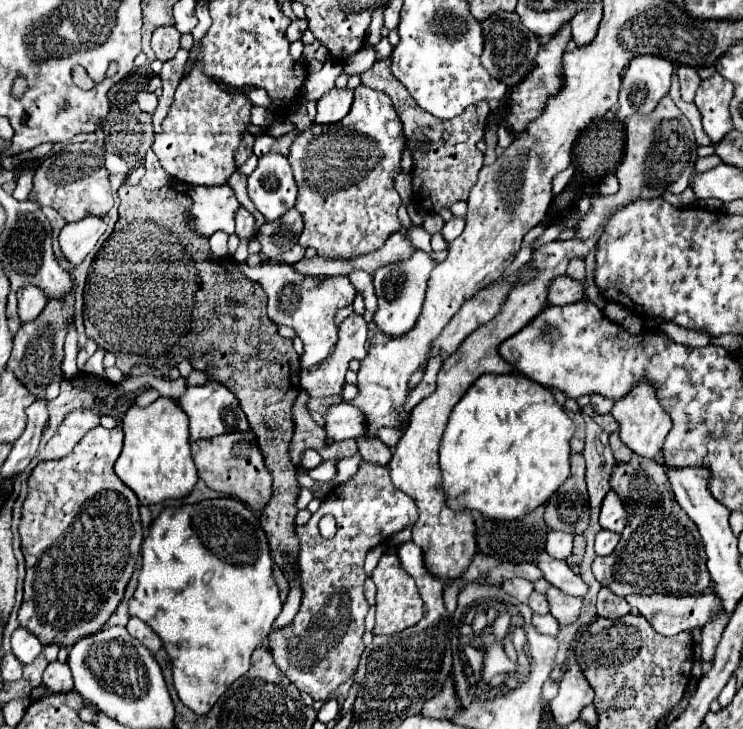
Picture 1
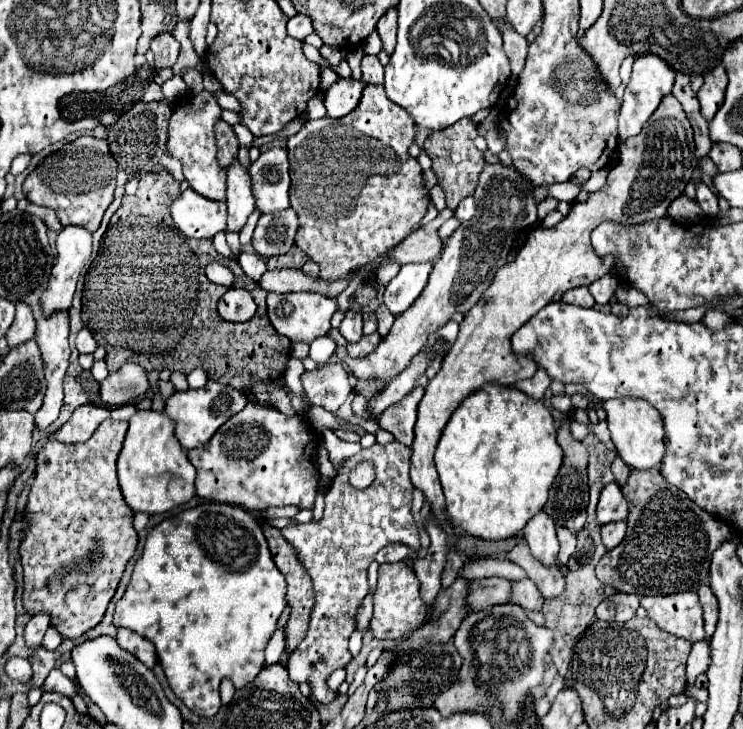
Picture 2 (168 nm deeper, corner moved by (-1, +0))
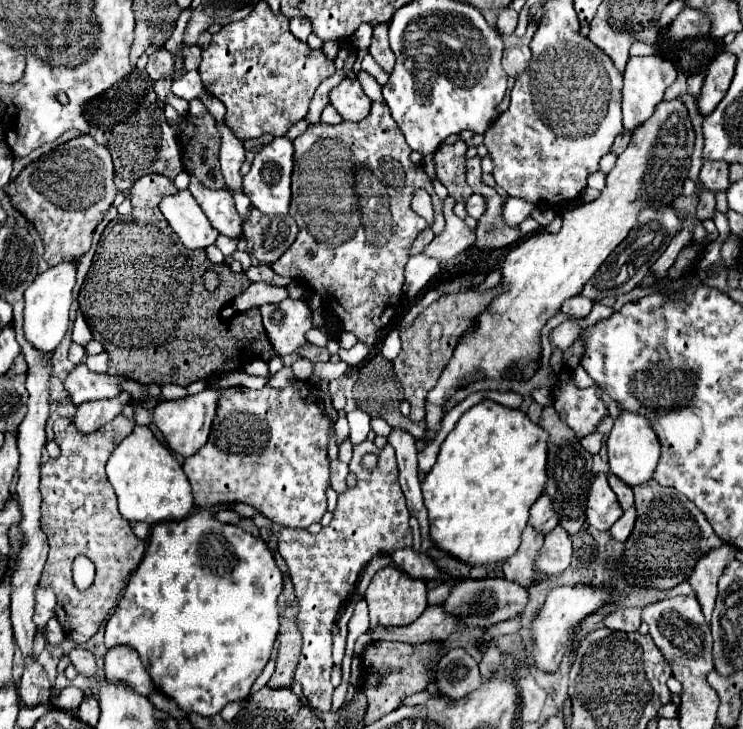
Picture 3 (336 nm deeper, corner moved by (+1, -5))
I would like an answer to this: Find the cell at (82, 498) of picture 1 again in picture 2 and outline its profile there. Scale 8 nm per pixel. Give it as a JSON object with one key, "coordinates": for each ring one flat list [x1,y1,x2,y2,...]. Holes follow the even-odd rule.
{"coordinates":[[106,419,96,431,94,435,84,441,84,443,76,443,76,445,64,445,60,441,56,441,52,435,50,435,50,441,40,447,38,455,36,455,36,473,34,473,34,483,32,483,32,489,30,489,30,495,28,495,28,503,26,503,26,521,28,521,28,527,24,529,24,539,22,539,22,545,20,545,20,557,22,557,22,567,24,567,24,609,26,613,30,615,38,615,40,611,48,611,50,613,50,619,52,619,52,627,56,627,56,631,64,637,64,639,78,639,80,635,84,635,86,631,90,631,92,627,96,627,104,613,106,613,106,607,110,603,110,599,114,597,116,593,116,587,120,583,120,577,126,569,126,563,130,561,130,557,134,555,136,551,136,545,138,545,138,533,132,525,134,521,134,511,124,503,124,495,120,491,120,483,116,479,116,459,118,459,118,453,122,449,122,441,126,437,126,429,128,429,128,423,126,421,112,421,112,419]]}

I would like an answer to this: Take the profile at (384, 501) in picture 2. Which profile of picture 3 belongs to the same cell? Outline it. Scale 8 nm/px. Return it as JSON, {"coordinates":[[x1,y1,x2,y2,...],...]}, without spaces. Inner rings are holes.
{"coordinates":[[370,440,360,442,358,446,354,446,350,472,356,474,358,486,348,488,338,496,338,506,328,526,324,526,318,534,308,534,306,530,292,528,286,528,278,534,278,552,288,564,290,580,294,584,294,594,298,600,296,624,302,632,302,654,294,680,302,684,310,708,318,712,328,712,332,704,332,628,342,604,346,604,350,592,354,592,358,578,372,556,382,552,390,554,398,548,412,546,412,532,408,524,410,512,398,484,394,448,386,444,384,450,378,450],[364,454,378,454,378,462,372,470,366,470,362,466]]}

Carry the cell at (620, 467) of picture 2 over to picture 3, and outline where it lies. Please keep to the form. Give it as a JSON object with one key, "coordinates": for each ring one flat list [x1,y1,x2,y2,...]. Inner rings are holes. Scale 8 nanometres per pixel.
{"coordinates":[[608,476,608,482,610,482,610,488,614,490,616,498,618,498,618,504,622,506,622,510,628,510,632,504,634,504,634,492,630,486,626,486,618,476]]}

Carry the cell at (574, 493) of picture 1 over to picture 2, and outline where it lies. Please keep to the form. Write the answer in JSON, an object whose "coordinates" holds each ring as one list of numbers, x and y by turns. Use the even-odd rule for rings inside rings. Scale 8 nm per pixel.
{"coordinates":[[564,423,558,429,558,445,564,451,564,463,562,463,560,475,554,479,554,483,550,487,550,497,548,497,548,503,546,503,544,511,548,513,548,517,552,517,556,521,558,527,568,527,572,533,576,533,586,523,586,507,588,507,588,485,586,485,588,451,584,449,584,445,580,441,570,437,568,423]]}

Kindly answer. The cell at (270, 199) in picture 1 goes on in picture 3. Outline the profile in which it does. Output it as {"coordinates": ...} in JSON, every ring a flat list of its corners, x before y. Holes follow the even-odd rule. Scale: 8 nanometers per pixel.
{"coordinates":[[286,137,274,138,274,144,266,144,260,152,256,152,250,172,243,177,242,186,248,194,250,202,264,214,288,214,292,192,290,192,290,174,293,172,294,162,293,141],[290,168,290,172,282,170],[284,174,284,176,282,176]]}

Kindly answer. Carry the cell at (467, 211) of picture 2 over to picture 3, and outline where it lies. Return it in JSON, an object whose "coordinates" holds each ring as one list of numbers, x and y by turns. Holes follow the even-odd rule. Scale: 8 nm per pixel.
{"coordinates":[[472,194,472,196,466,200,466,210,468,210,470,216,474,216,474,218,478,220,478,218,486,212,486,202,484,202,484,198,478,196,478,194]]}

